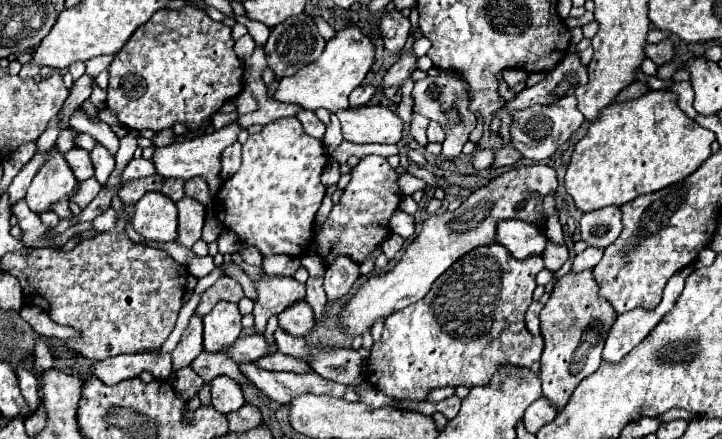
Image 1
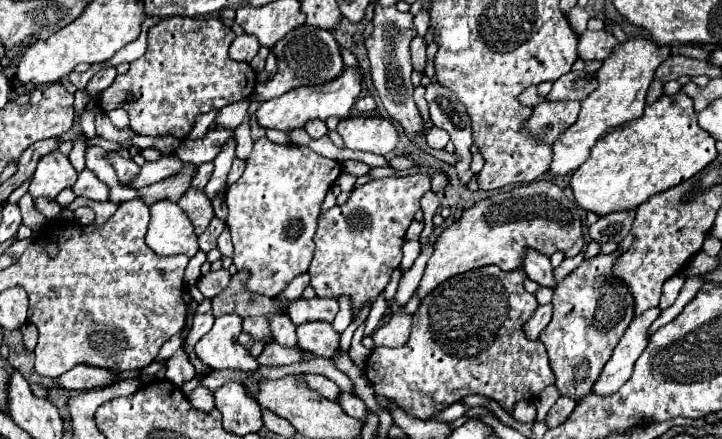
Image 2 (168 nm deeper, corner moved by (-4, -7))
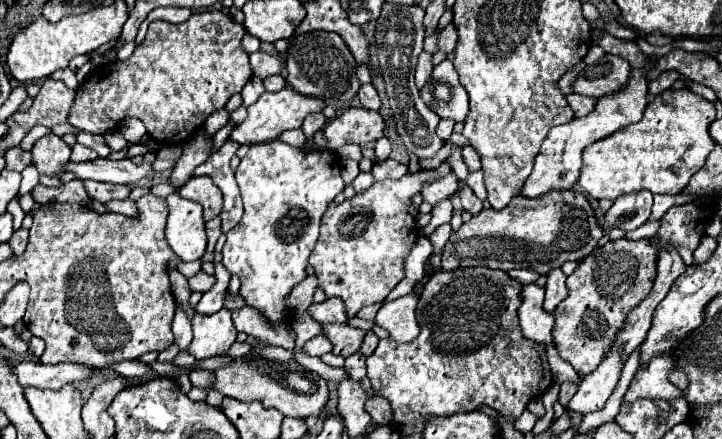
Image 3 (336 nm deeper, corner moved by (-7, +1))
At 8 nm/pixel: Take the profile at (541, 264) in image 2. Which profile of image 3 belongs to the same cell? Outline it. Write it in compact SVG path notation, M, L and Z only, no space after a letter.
M561 269L551 271L551 275L547 275L547 287L545 287L545 301L543 301L543 309L547 313L555 313L557 305L569 295L567 287L565 287L565 273Z

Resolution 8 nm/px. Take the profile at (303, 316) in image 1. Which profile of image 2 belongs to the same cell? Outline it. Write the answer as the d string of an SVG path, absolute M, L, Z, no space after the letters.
M326 321L302 323L296 327L296 335L298 335L298 347L328 359L334 355L340 341L340 335Z

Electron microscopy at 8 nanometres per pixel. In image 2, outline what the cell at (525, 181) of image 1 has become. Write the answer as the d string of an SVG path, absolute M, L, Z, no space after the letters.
M550 179L518 185L512 191L500 191L474 203L458 221L448 225L436 237L434 253L428 259L416 295L424 299L442 281L476 267L498 265L504 271L518 269L528 247L546 255L552 255L558 249L564 251L566 257L578 255L584 249L584 237L582 221L576 217L576 211L578 207Z

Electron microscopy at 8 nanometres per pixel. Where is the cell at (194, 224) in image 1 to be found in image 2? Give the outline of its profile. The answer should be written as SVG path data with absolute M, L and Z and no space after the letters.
M188 189L182 199L178 201L178 205L182 207L182 211L188 215L188 219L194 225L194 233L202 235L210 223L210 219L214 217L214 209L210 199L204 195L204 191L196 191L196 189Z

